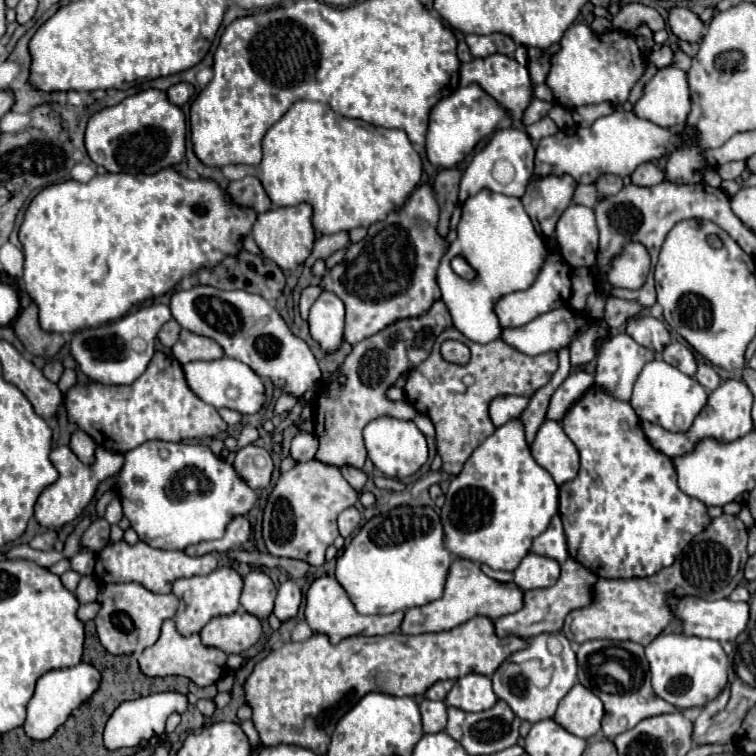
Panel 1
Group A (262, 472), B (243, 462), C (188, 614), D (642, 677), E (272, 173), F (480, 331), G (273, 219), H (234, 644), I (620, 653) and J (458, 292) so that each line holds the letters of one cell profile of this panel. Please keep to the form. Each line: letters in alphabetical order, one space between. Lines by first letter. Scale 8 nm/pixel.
A B
C
D I
E
F J
G
H

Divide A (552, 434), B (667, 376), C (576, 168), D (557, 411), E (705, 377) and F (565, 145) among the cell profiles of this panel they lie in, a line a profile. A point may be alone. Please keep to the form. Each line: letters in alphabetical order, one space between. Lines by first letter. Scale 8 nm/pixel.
A
B
C F
D
E

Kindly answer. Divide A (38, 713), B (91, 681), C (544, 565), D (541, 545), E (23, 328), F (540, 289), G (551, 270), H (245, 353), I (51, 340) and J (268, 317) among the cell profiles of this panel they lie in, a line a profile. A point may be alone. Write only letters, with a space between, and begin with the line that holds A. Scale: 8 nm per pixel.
A B
C
D
E I
F G
H J

